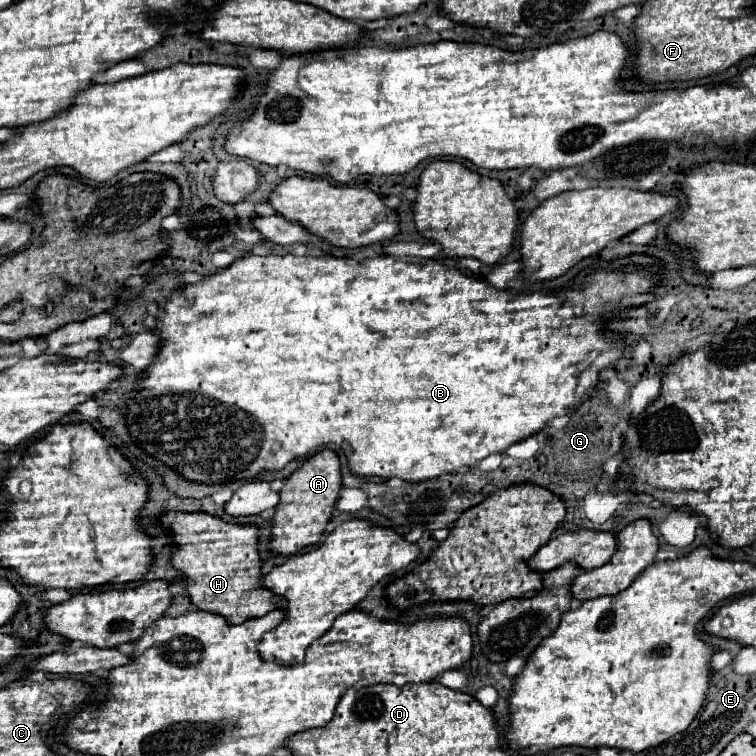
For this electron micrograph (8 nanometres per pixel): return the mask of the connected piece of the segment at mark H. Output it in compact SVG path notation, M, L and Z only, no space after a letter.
M165 512L159 518L163 528L169 528L173 550L171 550L171 566L185 578L187 596L193 606L199 610L207 610L211 614L221 614L229 624L243 624L249 618L261 618L271 610L281 610L285 606L285 598L273 594L267 588L261 588L261 560L257 552L257 528L223 522L205 512Z

